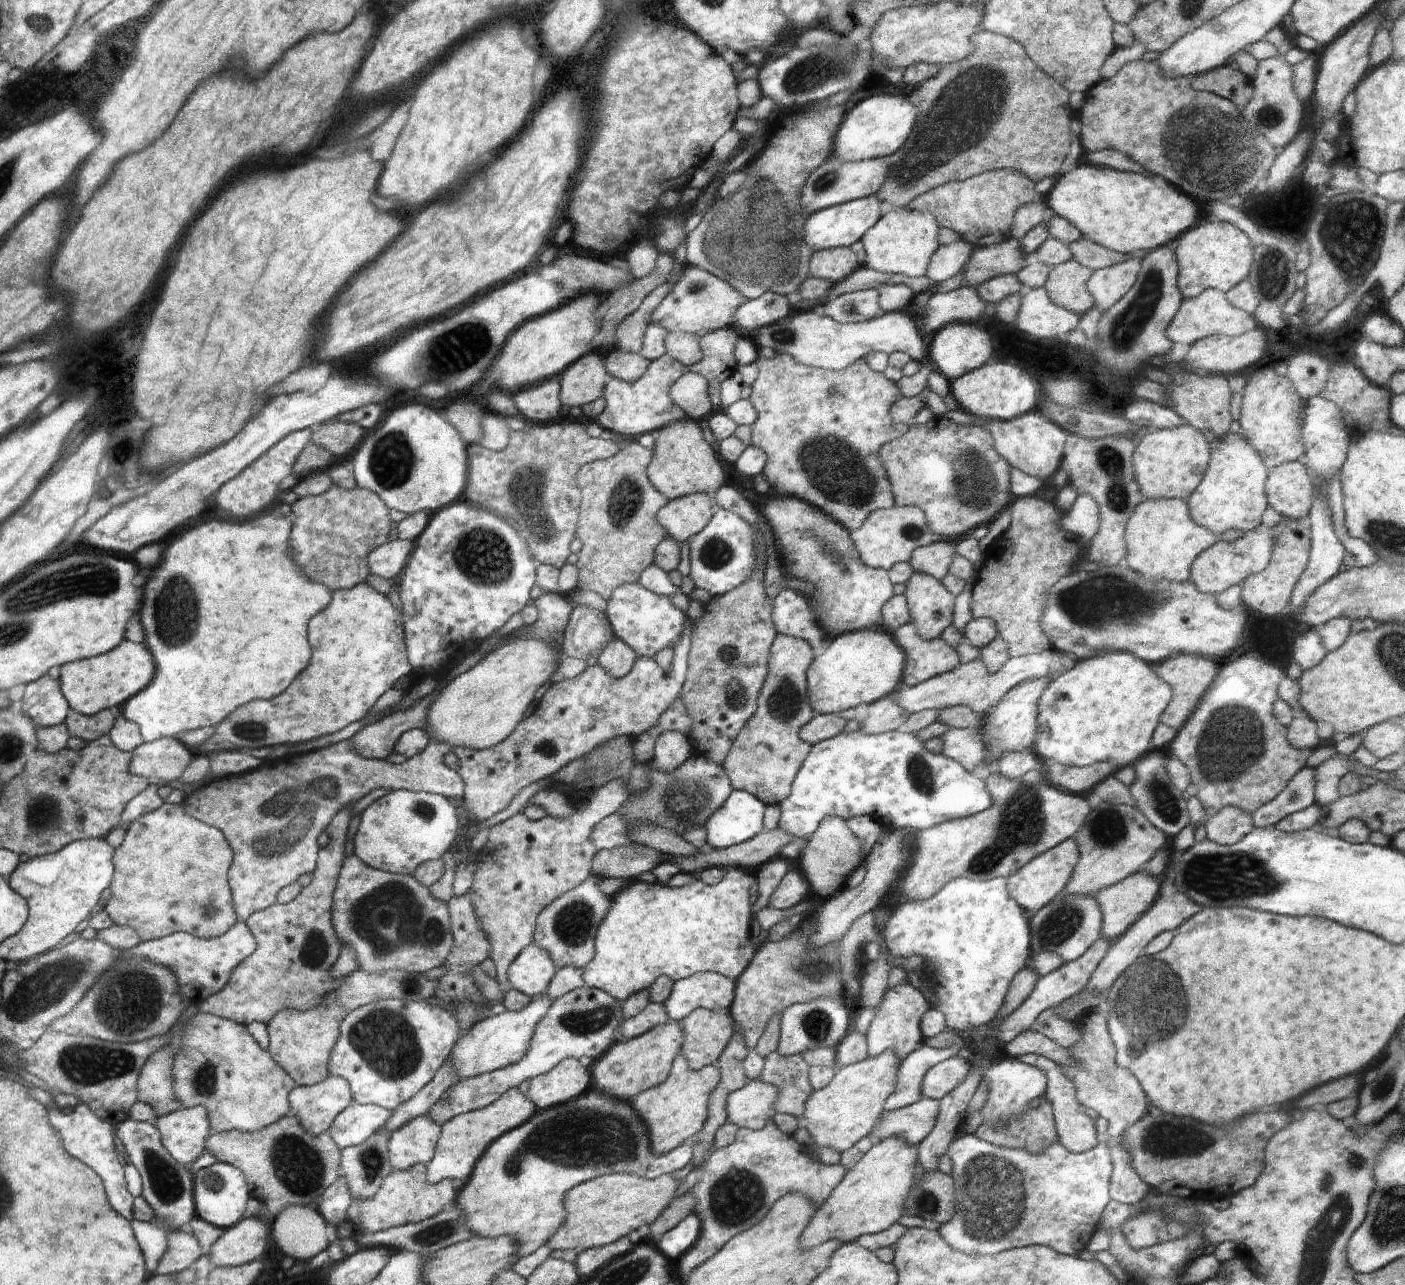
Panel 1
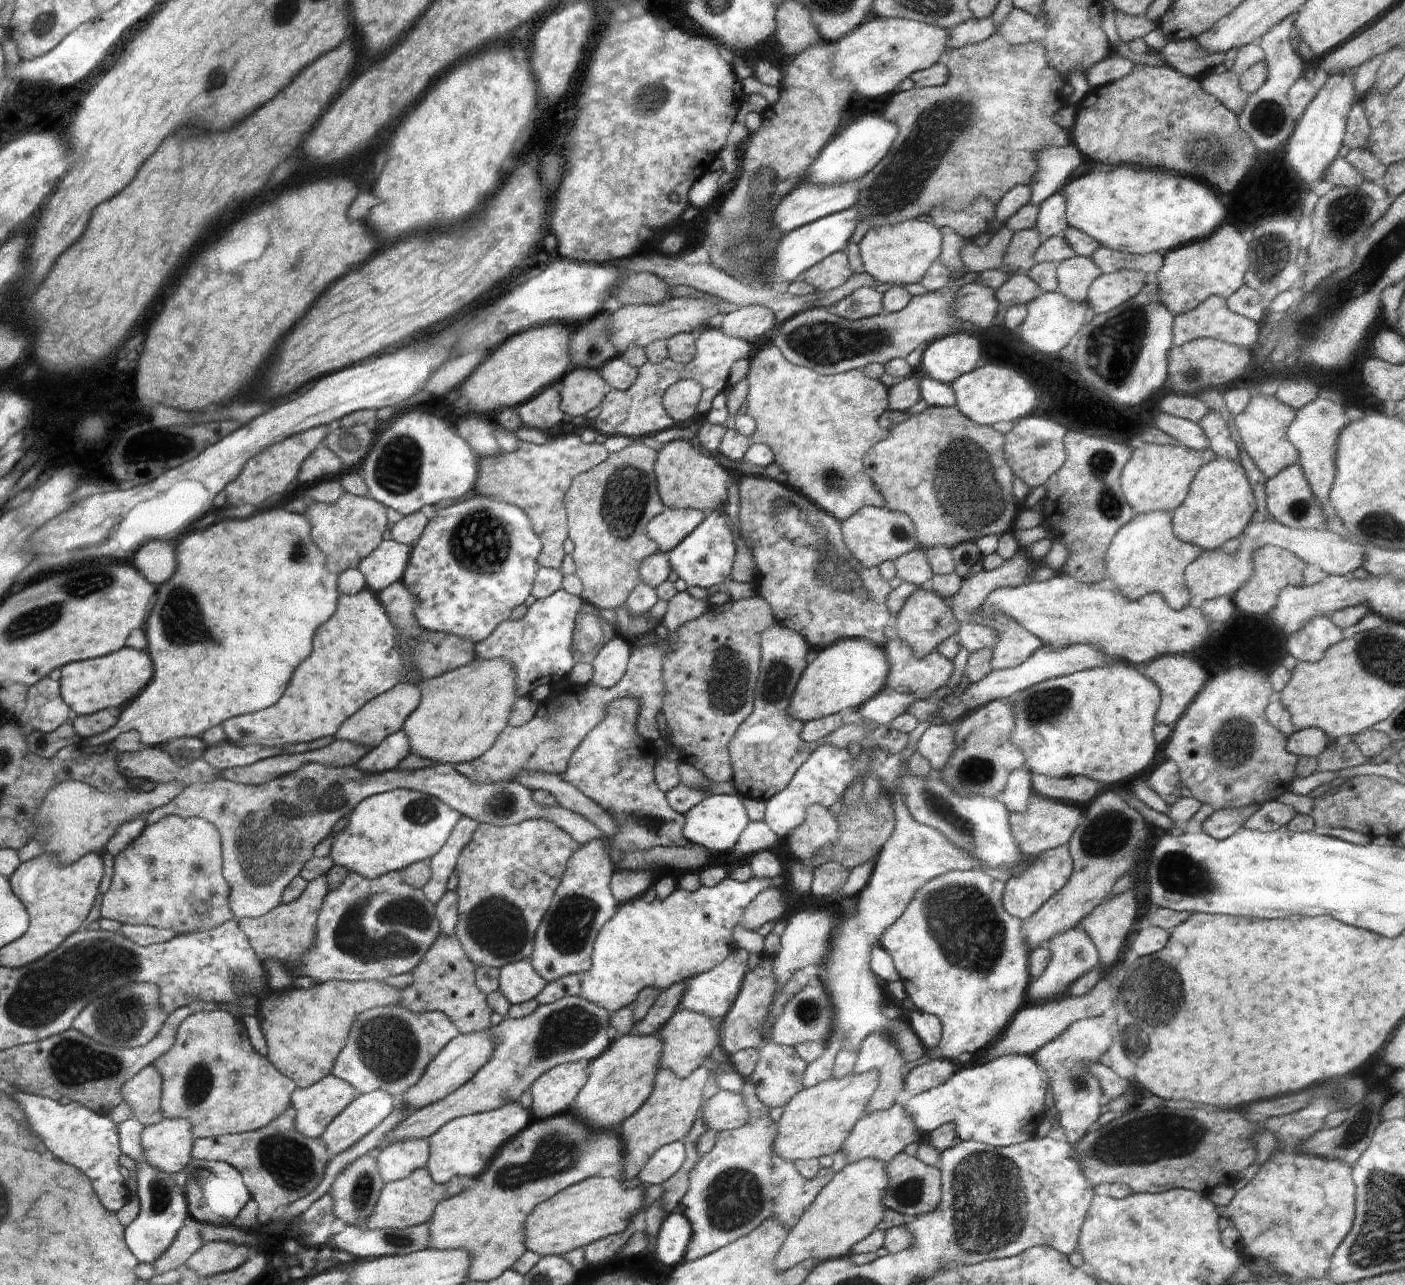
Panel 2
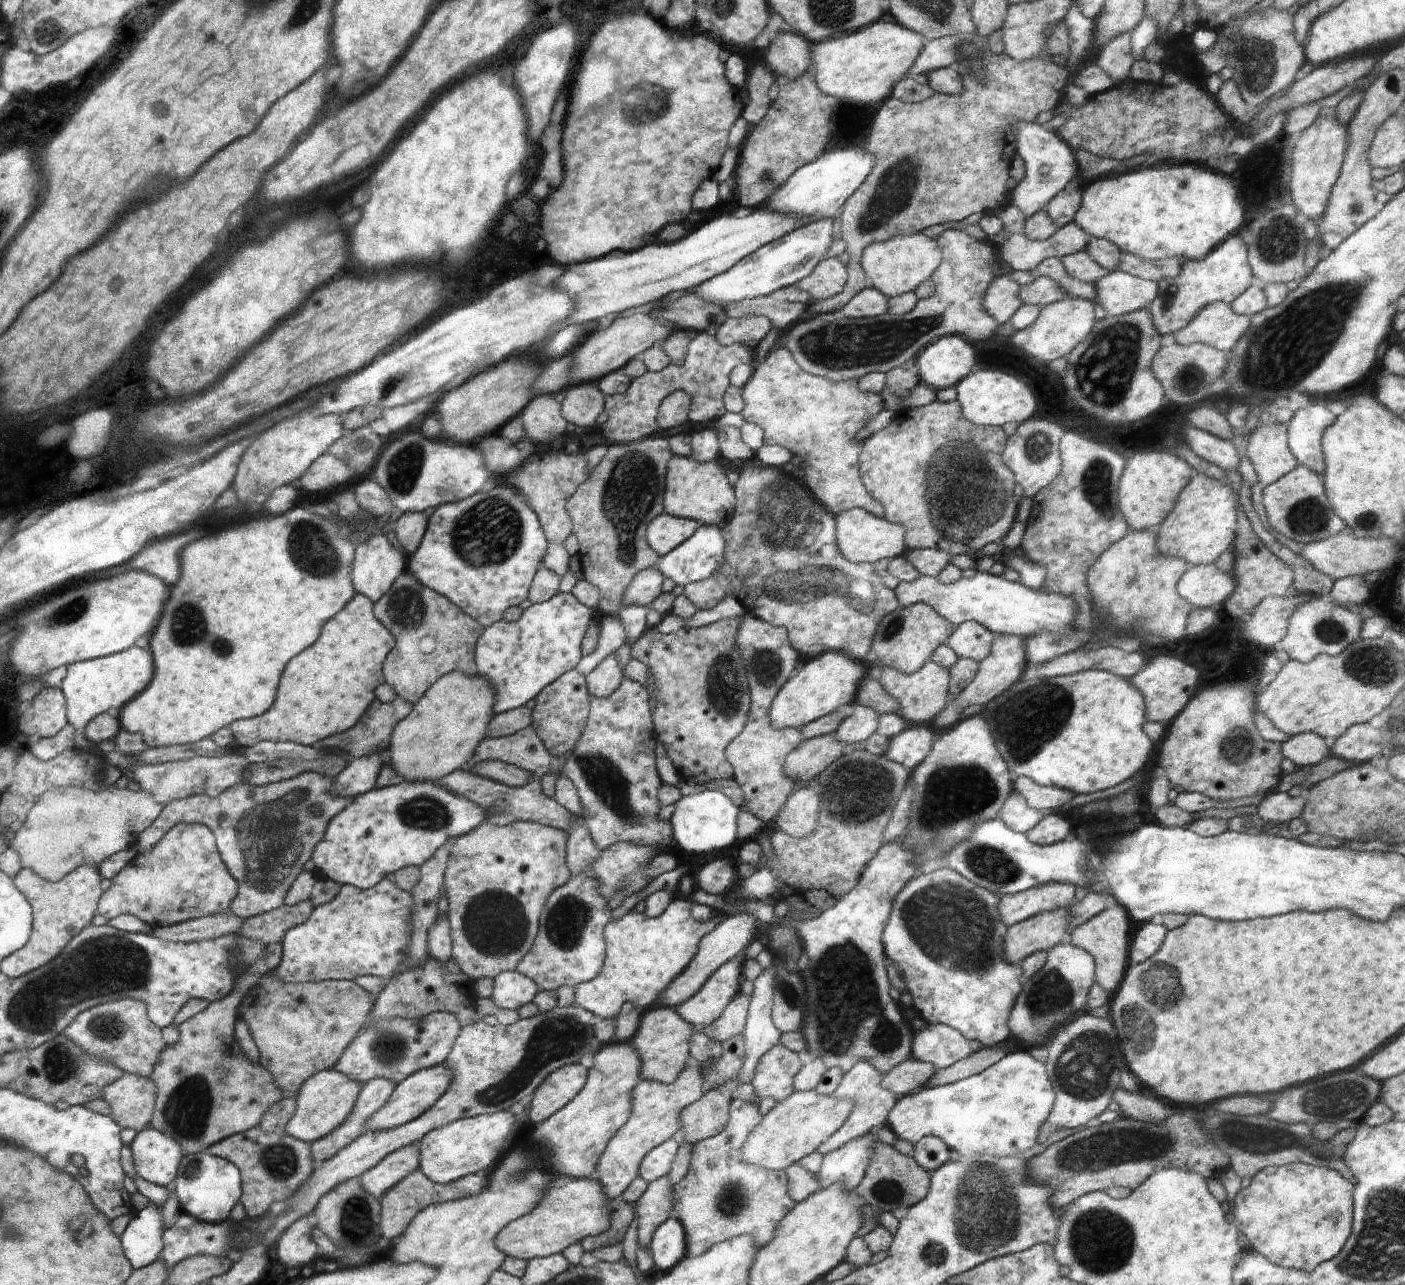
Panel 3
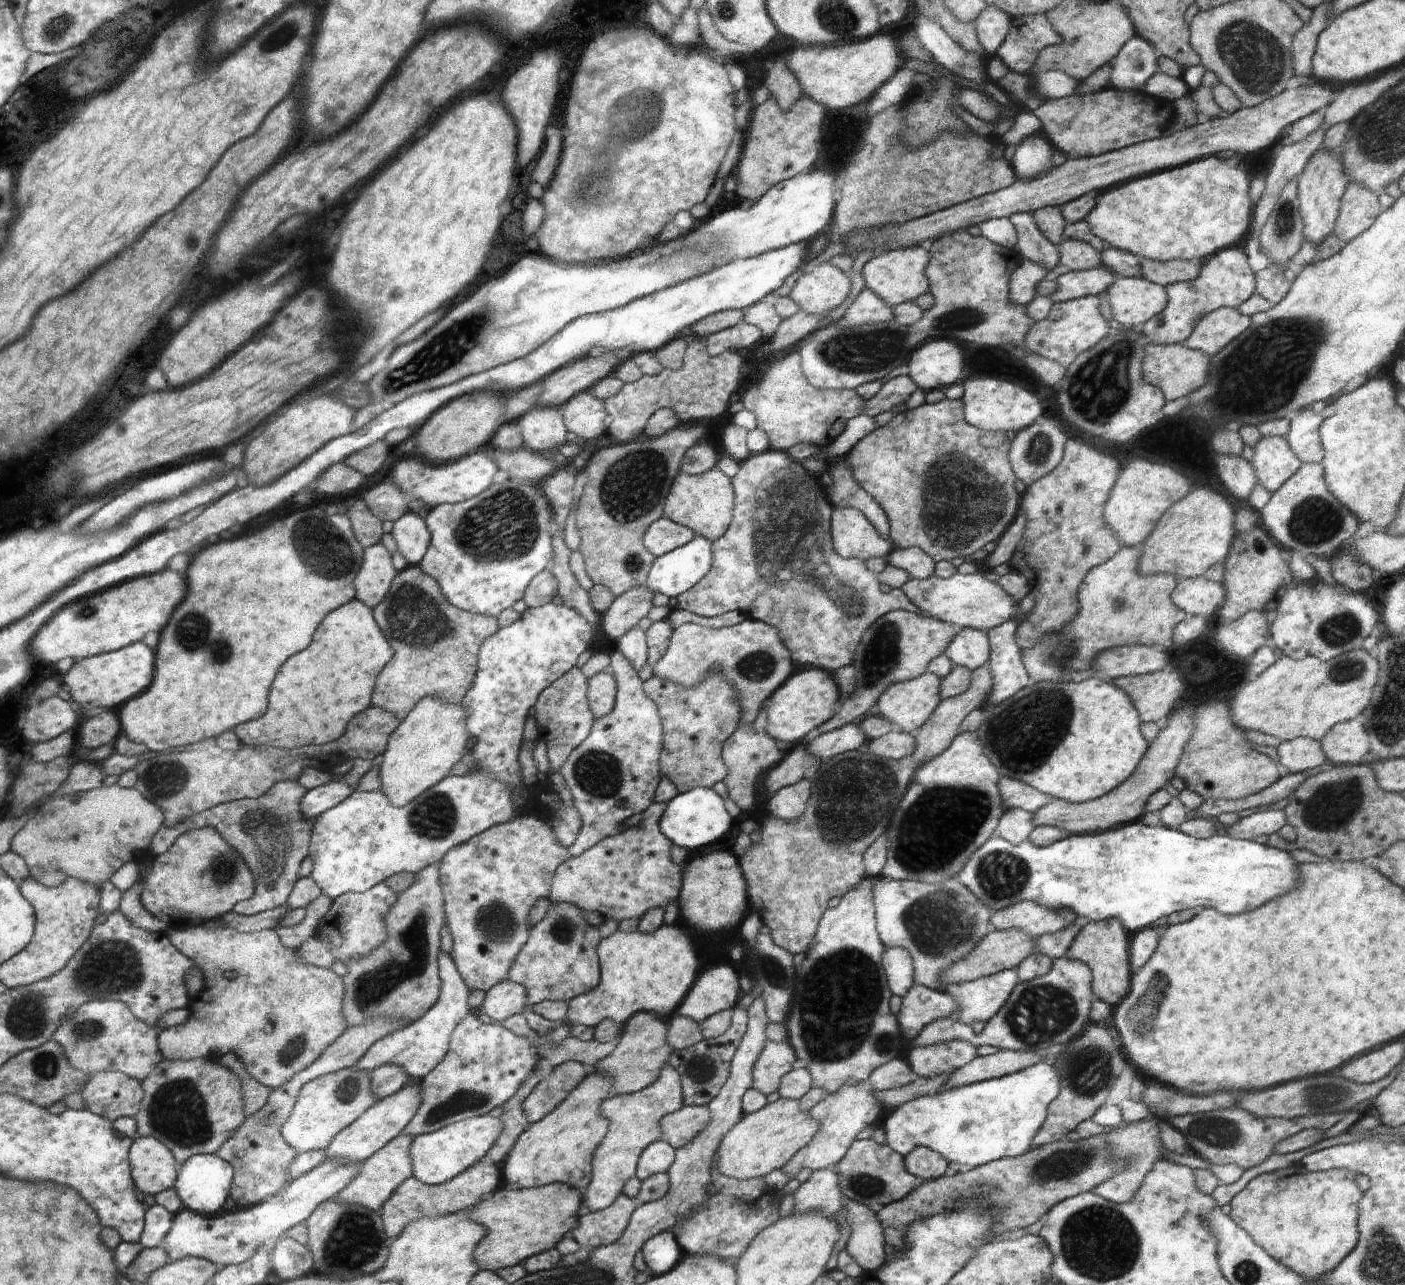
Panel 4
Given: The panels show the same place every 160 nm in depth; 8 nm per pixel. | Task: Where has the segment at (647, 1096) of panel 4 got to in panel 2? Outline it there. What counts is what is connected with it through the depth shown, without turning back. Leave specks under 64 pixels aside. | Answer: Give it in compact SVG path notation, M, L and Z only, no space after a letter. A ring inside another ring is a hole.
M702 1065L684 1078L679 1077L672 1069L660 1068L650 1098L618 1128L621 1139L625 1140L622 1179L628 1180L638 1176L639 1172L646 1167L648 1159L651 1159L660 1147L683 1140L691 1131L702 1112L704 1103L702 1089L706 1086L706 1080L711 1073L707 1065Z

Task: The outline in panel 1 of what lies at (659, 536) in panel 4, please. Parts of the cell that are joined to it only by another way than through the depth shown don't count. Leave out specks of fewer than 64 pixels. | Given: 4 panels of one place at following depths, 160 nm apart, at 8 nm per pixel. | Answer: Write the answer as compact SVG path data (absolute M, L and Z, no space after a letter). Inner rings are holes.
M692 493L672 499L658 512L658 521L667 529L668 536L683 544L714 518L711 498L708 493Z

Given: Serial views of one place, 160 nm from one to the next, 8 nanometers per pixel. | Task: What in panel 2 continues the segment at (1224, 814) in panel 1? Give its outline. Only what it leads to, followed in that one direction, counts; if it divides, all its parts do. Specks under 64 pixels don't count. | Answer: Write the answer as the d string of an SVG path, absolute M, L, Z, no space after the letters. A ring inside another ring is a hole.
M1248 805L1238 808L1223 808L1215 810L1202 823L1203 831L1211 837L1222 840L1232 836L1238 829L1243 828L1245 822L1261 805Z

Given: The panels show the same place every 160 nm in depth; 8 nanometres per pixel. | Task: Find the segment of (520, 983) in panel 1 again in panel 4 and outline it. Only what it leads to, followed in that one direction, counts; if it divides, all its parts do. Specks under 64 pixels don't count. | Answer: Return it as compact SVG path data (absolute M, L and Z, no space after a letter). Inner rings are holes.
M508 978L486 992L480 1013L490 1016L492 1022L502 1024L512 1015L526 1011L527 1009L524 1008L526 1004L528 1004L527 988Z

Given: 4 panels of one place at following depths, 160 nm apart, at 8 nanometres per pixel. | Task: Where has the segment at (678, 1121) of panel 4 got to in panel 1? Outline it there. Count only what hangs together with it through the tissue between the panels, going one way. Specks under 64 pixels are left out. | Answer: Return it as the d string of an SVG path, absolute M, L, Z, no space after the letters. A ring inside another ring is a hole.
M759 1078L748 1081L742 1088L731 1092L727 1098L727 1120L757 1131L778 1113L775 1100L778 1087Z

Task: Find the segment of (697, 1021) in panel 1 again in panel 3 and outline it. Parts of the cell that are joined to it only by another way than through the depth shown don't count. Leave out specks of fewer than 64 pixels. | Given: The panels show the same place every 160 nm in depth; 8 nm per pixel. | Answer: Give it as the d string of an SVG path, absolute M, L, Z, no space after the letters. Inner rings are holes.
M657 1006L647 1009L641 1016L637 1033L631 1040L632 1046L643 1056L642 1078L666 1084L674 1083L692 1062L690 1044L692 1035L696 1034L696 1031L697 1029L673 1008Z

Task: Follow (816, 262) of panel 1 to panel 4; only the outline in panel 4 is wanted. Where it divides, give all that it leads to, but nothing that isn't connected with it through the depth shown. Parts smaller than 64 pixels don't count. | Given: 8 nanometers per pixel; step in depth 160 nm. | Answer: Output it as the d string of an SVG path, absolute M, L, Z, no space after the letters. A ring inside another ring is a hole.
M822 262L812 272L807 272L798 278L796 284L792 287L789 298L794 300L802 310L806 310L808 314L822 316L828 315L839 307L844 302L844 298L848 296L848 292L850 292L848 276L842 270L834 268L831 262Z

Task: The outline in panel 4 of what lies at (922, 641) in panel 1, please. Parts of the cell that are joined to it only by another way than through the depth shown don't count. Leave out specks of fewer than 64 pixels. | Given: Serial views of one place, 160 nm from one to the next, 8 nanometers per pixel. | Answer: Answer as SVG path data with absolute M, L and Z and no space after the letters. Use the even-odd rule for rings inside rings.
M925 672L918 679L893 684L878 700L878 710L886 720L898 725L900 730L913 734L922 727L942 702L942 680L936 673Z

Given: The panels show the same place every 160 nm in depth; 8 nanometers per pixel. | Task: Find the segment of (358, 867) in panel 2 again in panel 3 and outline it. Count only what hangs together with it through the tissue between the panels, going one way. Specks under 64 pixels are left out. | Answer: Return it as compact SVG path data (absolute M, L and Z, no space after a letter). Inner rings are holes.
M403 780L397 785L372 788L352 798L352 802L331 820L322 842L312 855L315 864L314 873L321 878L332 878L341 885L369 889L389 875L392 877L396 871L410 866L419 868L448 840L468 834L484 820L486 820L486 810L483 807L464 797L456 796L437 782Z

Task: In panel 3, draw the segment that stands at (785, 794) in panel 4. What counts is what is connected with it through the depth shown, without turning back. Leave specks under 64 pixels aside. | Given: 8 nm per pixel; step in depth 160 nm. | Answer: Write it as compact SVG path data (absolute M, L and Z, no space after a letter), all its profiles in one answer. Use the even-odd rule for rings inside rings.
M815 787L794 791L779 812L776 826L797 839L808 837L817 829L821 802Z

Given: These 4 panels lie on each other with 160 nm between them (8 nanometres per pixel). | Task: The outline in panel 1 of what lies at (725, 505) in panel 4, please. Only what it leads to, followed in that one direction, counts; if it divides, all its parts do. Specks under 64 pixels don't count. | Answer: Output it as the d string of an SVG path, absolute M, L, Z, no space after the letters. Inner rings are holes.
M684 419L662 427L654 445L654 458L647 468L651 483L669 501L679 496L692 493L708 493L714 495L722 487L724 468L712 450L712 446L704 440L704 432L700 430L694 419Z

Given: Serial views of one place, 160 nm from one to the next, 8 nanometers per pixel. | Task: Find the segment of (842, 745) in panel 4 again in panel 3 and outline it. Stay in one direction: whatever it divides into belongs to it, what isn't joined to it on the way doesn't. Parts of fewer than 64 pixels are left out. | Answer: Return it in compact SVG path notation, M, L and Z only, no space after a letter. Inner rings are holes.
M857 704L850 716L847 716L834 732L835 737L843 743L855 748L855 744L862 744L871 734L877 732L879 713L869 706Z

